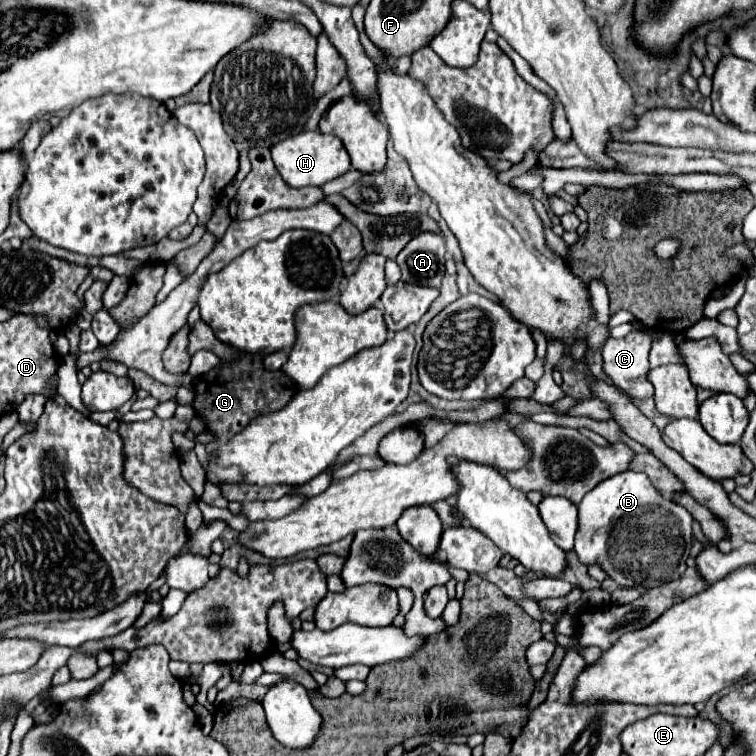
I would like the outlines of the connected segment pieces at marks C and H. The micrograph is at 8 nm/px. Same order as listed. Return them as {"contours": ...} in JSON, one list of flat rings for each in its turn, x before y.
{"contours":[[[631,331,623,339,609,337,601,349,603,371,631,399,653,397,653,385,647,379,651,337,645,331]],[[303,131,281,143,275,143,271,147,271,155,283,181,291,187,307,187,307,185,321,187,327,181,343,175,351,167,349,155,341,139,337,139,335,135,325,135,321,131]]]}

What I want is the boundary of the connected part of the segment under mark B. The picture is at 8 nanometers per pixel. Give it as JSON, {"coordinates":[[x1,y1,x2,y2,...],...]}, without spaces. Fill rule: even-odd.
{"coordinates":[[623,471,617,473,605,481,601,481,593,491,589,491,583,501,577,505,578,509,578,529,575,535,575,553,585,565,599,565,617,585,621,587,657,587,665,581,679,579,683,575,685,559,687,559,687,545,691,543,691,513,671,501,665,499,649,481,645,473,635,473,635,471],[651,537,661,537,661,565,651,561]]}

